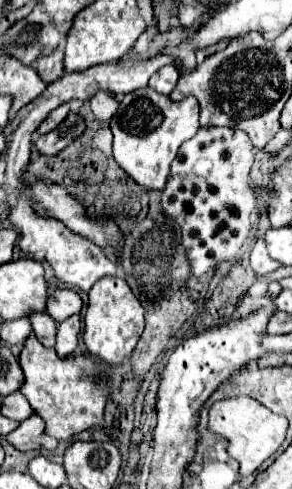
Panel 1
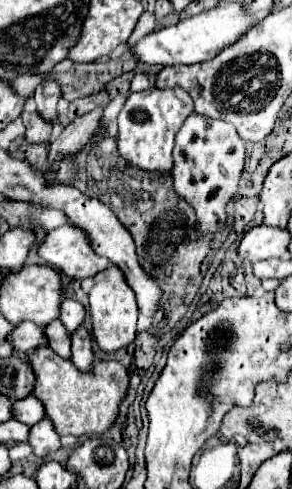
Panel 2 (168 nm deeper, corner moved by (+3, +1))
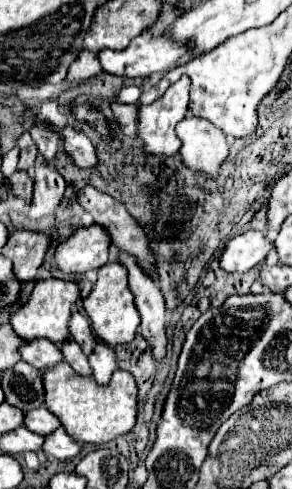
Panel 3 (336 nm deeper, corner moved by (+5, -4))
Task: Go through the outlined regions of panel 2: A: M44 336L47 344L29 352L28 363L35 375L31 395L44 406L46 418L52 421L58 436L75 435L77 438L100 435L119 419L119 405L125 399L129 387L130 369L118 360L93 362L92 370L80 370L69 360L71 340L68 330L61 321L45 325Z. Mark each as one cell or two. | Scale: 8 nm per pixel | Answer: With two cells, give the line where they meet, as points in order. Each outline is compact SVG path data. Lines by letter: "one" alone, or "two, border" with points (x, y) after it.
A: two, border (46, 344), (57, 354), (68, 359)

